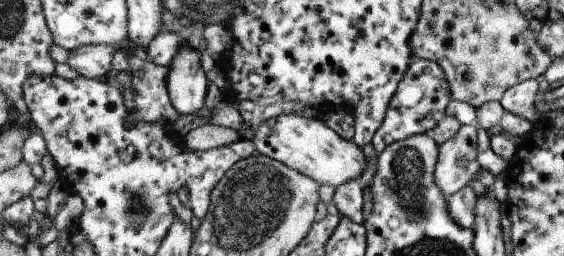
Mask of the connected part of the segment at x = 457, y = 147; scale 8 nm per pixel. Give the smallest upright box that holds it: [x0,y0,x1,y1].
[437,122,481,198]

